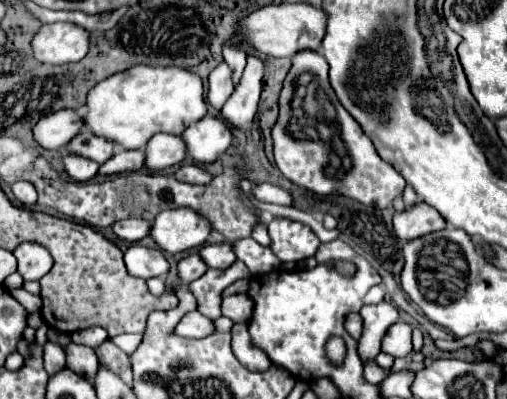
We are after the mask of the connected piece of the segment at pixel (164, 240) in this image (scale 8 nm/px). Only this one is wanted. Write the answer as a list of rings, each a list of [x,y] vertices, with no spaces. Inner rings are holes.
[[[167,210],[157,214],[149,236],[163,252],[179,254],[189,248],[203,246],[209,232],[209,222],[201,220],[193,210]]]

